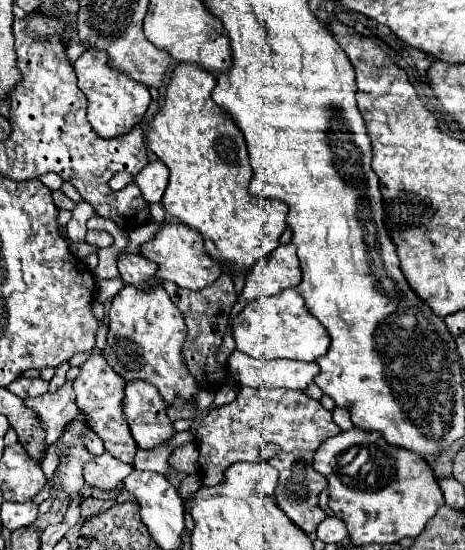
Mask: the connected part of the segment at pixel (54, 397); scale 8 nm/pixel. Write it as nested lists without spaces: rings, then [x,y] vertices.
[[[67,380],[57,392],[47,392],[25,400],[25,404],[39,414],[43,426],[47,426],[47,444],[55,444],[63,430],[77,418],[75,394],[71,394],[71,386],[73,382]]]

